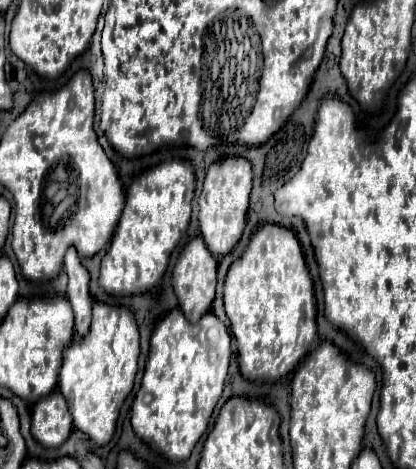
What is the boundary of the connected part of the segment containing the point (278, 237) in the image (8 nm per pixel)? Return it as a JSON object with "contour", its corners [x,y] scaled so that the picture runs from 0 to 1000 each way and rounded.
{"contour":[[[632,478],[608,495],[589,537],[555,563],[546,580],[536,644],[570,729],[579,797],[599,810],[671,810],[690,802],[714,780],[714,772],[733,763],[733,755],[762,725],[752,601],[724,537],[724,520],[709,495],[695,486],[666,478]]]}

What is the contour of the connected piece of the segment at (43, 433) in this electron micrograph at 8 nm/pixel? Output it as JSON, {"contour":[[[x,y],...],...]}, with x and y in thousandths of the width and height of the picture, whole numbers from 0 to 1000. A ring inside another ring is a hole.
{"contour":[[[127,832],[123,840],[113,840],[113,849],[84,857],[75,870],[75,887],[75,921],[99,951],[137,955],[166,934],[175,896],[156,844],[142,832]]]}

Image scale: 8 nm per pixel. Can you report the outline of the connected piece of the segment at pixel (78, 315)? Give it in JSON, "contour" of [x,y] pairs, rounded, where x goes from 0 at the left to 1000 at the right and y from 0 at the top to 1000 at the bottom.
{"contour":[[[171,525],[156,542],[156,580],[166,588],[161,635],[180,665],[180,708],[190,716],[209,712],[219,691],[219,623],[214,623],[214,580],[200,571],[185,533]]]}

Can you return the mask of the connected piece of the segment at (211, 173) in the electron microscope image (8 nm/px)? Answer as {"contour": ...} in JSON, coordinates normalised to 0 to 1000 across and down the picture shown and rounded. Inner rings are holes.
{"contour":[[[550,333],[502,354],[478,418],[478,486],[512,546],[541,546],[575,516],[589,486],[589,456],[603,409],[603,345],[584,333]]]}

